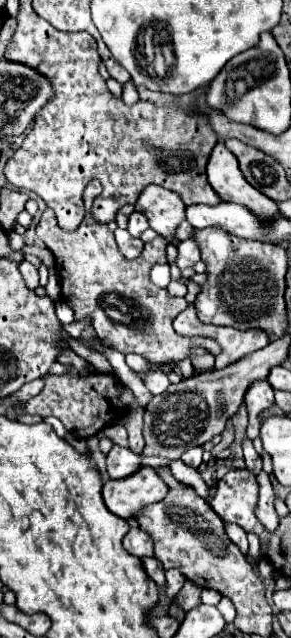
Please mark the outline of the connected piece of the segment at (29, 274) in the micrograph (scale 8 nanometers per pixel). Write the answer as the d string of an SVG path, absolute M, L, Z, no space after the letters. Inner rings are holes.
M23 262L23 264L19 266L19 270L21 270L21 274L23 274L25 286L27 286L29 290L35 290L35 288L39 286L39 272L37 272L37 268L35 268L33 264L29 264L29 262Z

